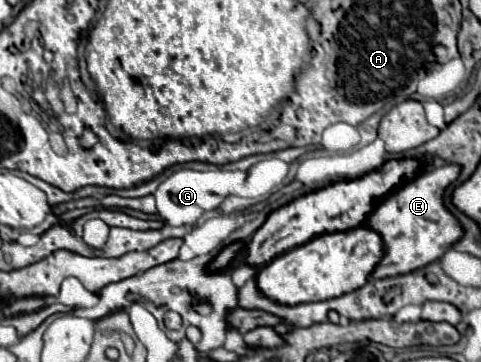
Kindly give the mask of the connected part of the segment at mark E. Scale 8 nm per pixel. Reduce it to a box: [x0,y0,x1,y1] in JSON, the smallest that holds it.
[365,164,463,278]

